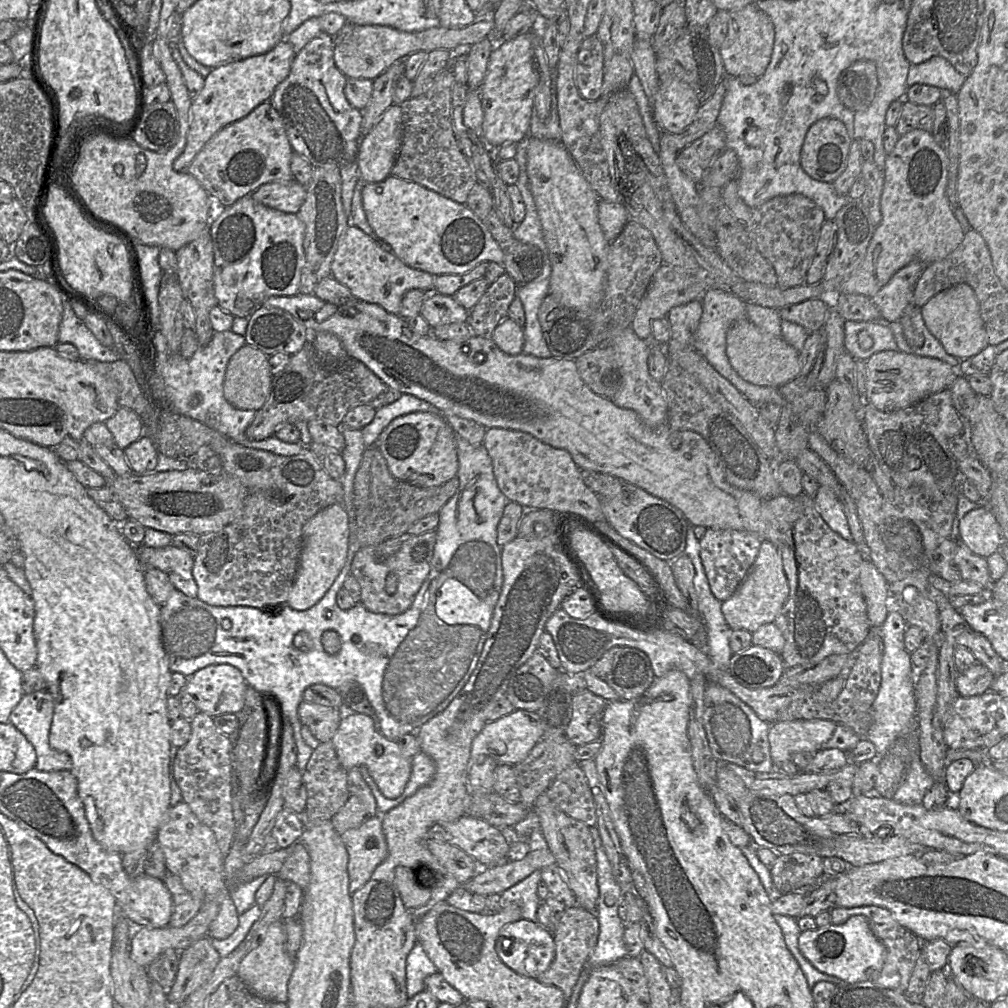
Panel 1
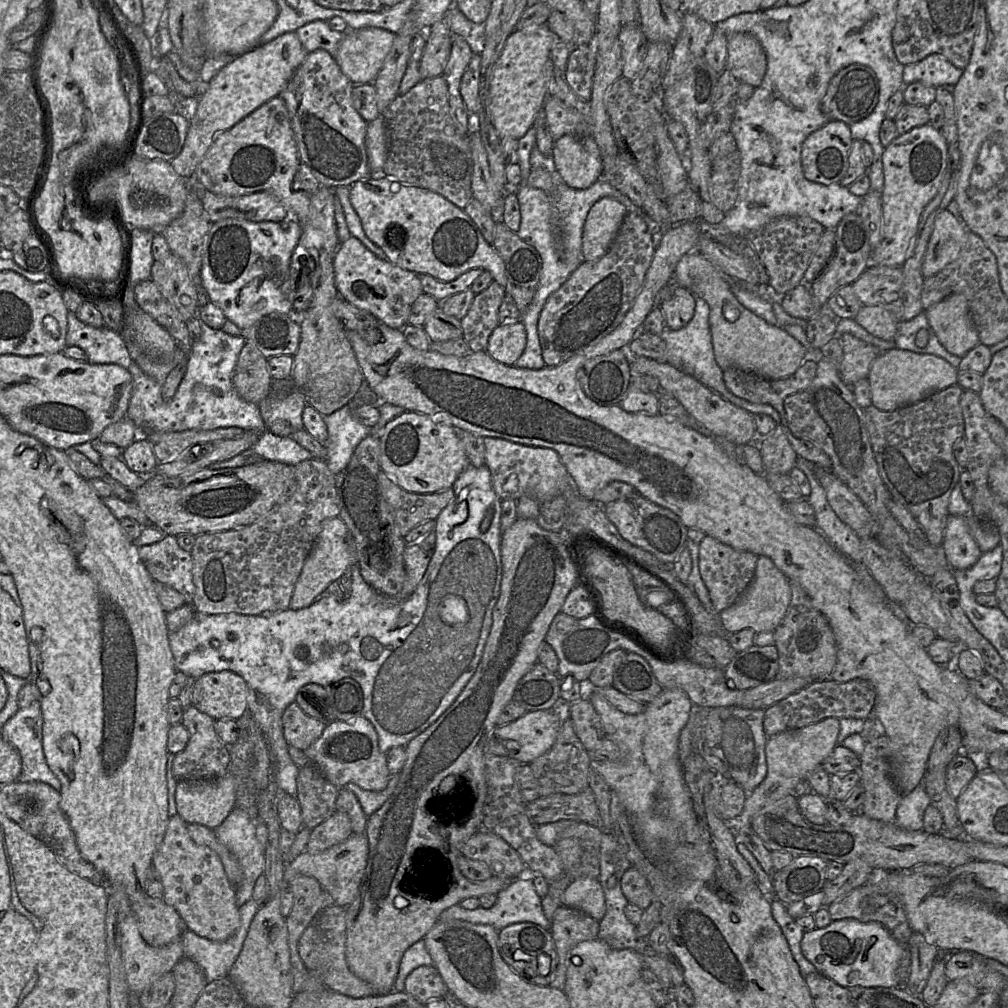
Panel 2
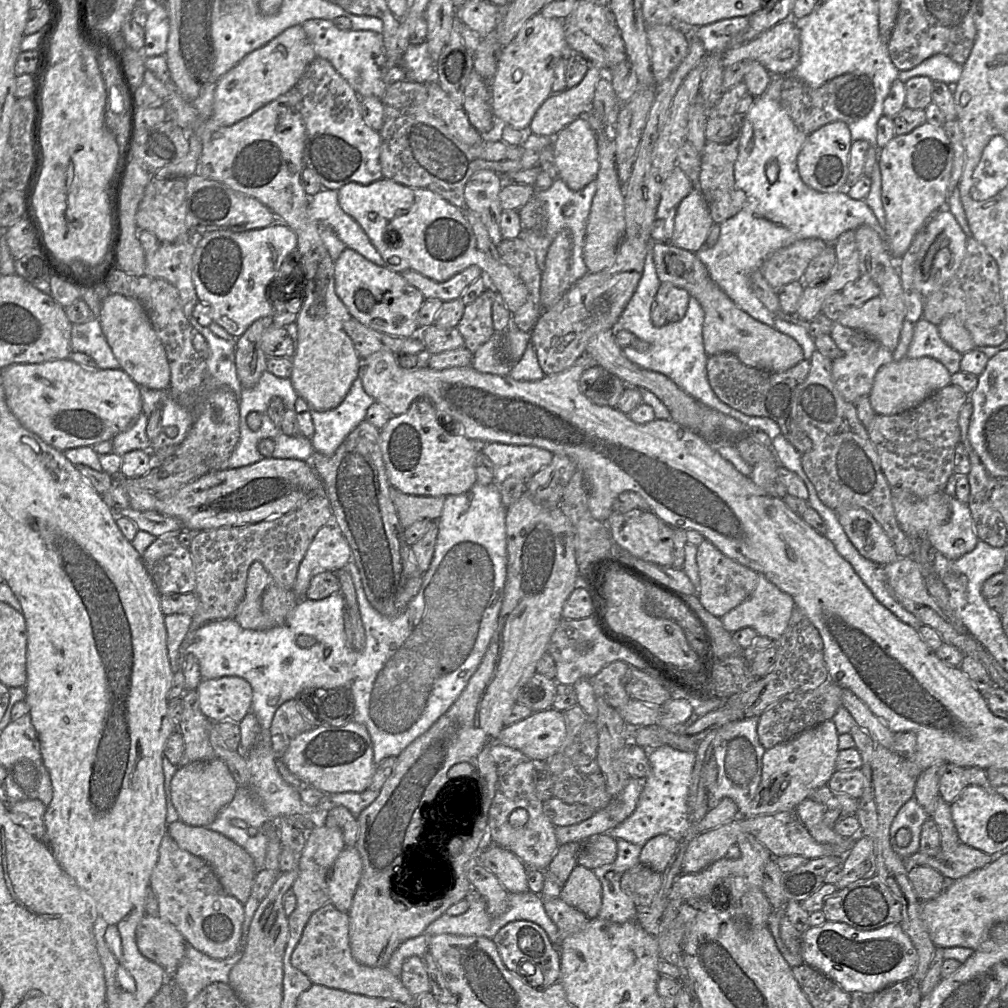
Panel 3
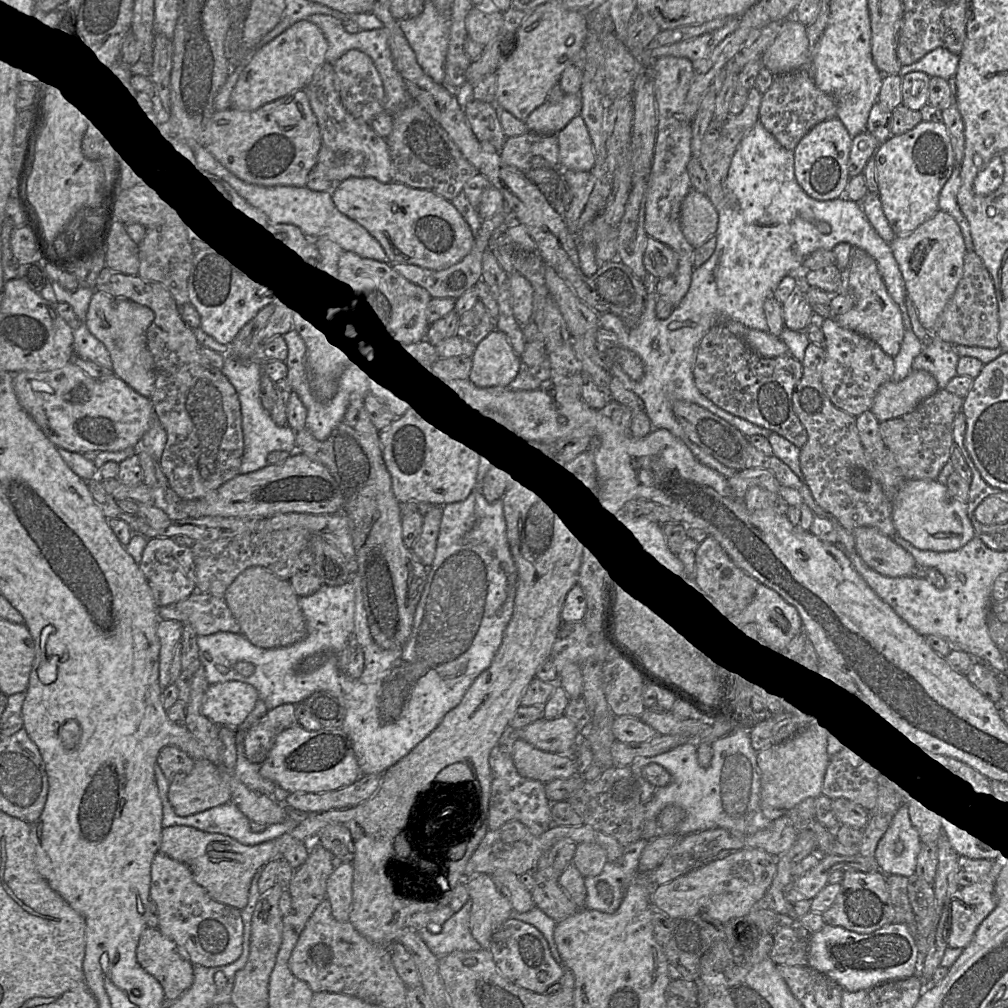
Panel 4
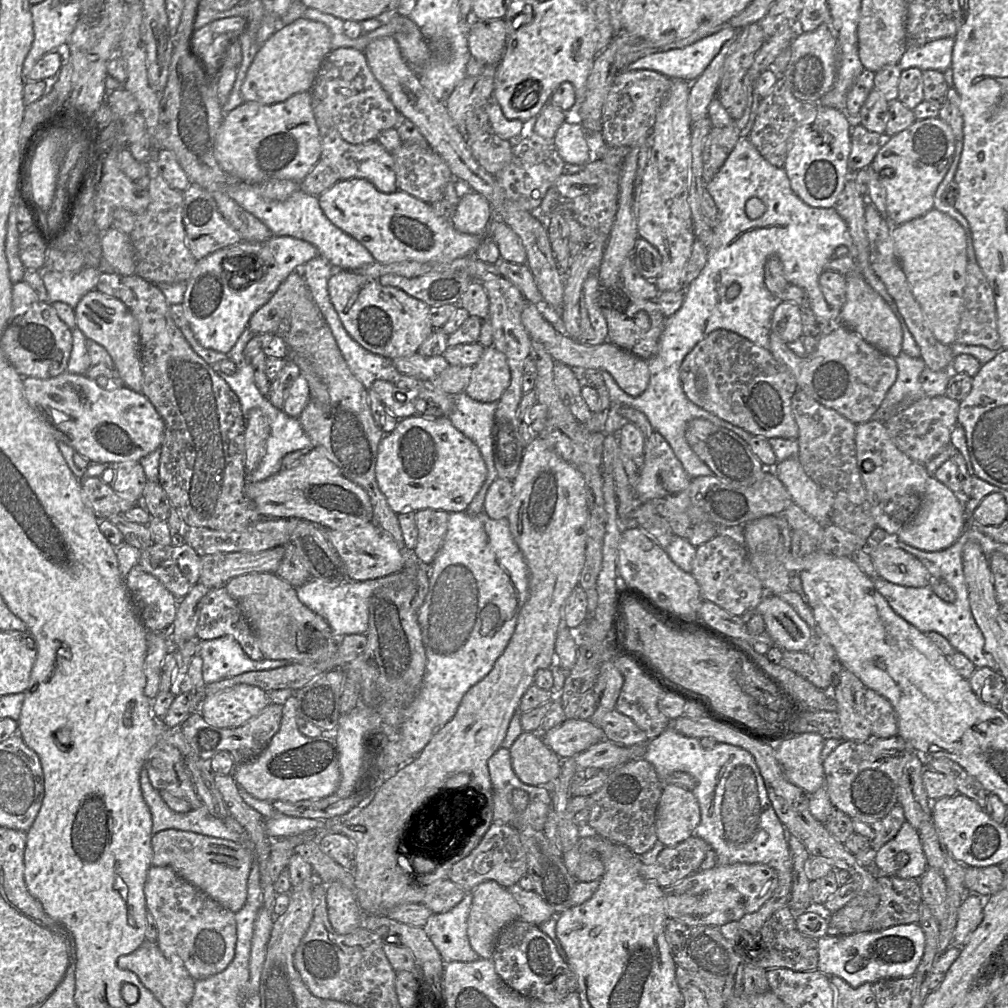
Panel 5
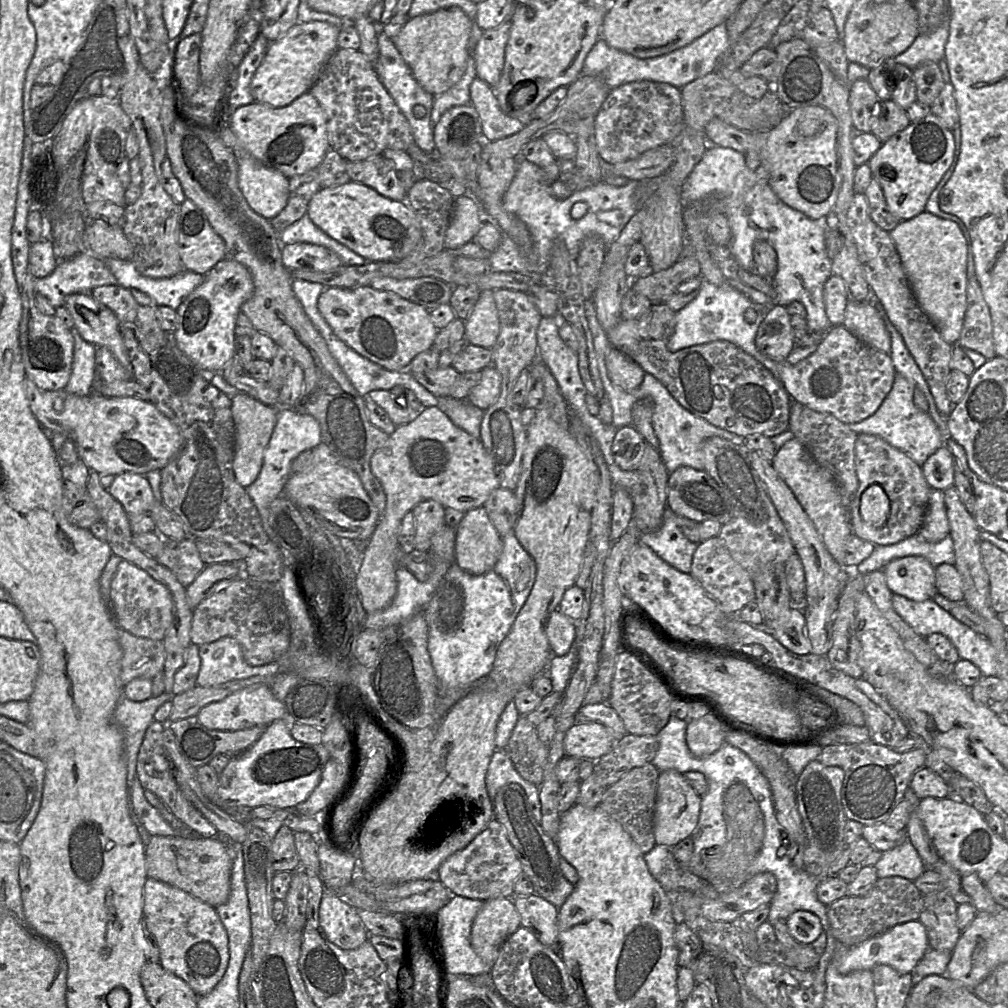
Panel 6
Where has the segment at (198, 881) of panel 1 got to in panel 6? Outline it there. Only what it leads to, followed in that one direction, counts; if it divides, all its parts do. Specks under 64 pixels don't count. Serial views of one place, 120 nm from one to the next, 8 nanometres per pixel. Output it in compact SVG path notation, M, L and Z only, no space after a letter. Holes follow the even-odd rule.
M147 878L143 915L145 926L157 940L162 967L183 979L198 997L211 992L229 961L228 936L216 909L179 888Z

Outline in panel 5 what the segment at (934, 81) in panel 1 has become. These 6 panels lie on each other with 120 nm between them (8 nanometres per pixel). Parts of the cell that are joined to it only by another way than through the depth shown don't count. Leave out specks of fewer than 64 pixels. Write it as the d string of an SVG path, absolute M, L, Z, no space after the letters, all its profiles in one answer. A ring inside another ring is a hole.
M940 38L919 47L907 47L897 63L901 71L918 68L921 71L938 70L944 73L952 66L955 38Z

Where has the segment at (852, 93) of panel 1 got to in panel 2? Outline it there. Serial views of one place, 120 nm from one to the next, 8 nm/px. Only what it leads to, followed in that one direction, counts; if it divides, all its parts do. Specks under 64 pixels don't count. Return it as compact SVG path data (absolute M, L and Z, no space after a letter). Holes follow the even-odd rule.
M853 64L830 80L820 109L828 119L850 125L867 117L878 98L879 82L874 71L868 66Z

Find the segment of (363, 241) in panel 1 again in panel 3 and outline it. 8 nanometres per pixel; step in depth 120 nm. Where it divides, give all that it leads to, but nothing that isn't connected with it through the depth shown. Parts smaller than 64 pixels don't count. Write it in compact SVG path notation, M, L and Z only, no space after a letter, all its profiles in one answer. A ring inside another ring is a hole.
M346 247L334 263L334 288L350 316L361 324L393 337L410 338L419 333L417 313L425 298L400 273L377 266Z

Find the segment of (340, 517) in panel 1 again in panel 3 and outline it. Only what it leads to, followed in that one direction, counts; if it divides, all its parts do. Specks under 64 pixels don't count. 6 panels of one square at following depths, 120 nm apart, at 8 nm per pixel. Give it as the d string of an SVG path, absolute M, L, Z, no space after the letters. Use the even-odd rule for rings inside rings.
M336 524L320 528L301 561L293 591L300 600L305 598L311 579L318 573L337 573L352 559L352 550Z

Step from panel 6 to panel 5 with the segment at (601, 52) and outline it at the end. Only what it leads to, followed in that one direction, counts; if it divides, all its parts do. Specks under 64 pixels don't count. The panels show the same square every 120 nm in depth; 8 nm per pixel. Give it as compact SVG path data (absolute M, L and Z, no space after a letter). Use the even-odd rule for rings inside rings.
M725 27L683 48L656 52L631 62L626 70L652 70L670 79L692 83L708 67L722 46L735 37L736 29Z

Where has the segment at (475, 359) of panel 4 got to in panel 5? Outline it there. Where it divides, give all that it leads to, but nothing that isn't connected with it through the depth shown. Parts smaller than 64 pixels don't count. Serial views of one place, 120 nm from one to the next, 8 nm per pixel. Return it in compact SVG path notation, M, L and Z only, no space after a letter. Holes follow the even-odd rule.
M490 346L485 348L481 358L473 366L465 393L479 402L498 402L510 380L511 372L505 354Z

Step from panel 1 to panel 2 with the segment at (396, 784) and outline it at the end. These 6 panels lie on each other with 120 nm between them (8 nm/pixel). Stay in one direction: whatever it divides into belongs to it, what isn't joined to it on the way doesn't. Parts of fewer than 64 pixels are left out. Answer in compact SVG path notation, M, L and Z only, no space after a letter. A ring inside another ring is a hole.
M363 716L346 722L326 724L322 735L304 753L326 779L339 789L354 783L365 790L381 791L386 788L391 776L386 753L382 753L378 747L377 732L373 724Z

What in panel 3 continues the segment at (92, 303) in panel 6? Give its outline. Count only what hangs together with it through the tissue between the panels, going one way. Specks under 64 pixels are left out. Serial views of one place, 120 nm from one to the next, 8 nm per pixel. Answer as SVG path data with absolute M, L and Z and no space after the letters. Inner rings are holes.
M109 294L102 302L99 322L120 368L139 387L153 390L169 387L170 368L165 348L153 329L148 314L137 300L121 294Z

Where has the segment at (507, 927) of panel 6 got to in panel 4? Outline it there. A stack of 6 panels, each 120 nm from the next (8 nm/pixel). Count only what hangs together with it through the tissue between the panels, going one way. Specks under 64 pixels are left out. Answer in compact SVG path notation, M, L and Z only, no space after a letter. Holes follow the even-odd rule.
M476 874L462 883L466 883L472 900L469 921L471 934L482 949L489 949L494 932L512 917L512 904L498 889L491 875Z

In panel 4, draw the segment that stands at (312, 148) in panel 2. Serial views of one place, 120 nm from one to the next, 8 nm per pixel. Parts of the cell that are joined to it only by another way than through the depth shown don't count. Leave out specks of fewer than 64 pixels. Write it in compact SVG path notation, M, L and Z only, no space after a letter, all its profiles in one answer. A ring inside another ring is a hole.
M326 62L321 65L303 91L316 118L321 137L315 168L324 173L333 185L350 178L373 178L383 184L391 182L386 140L374 132L370 123L353 117L346 110L340 99L339 83L332 64Z

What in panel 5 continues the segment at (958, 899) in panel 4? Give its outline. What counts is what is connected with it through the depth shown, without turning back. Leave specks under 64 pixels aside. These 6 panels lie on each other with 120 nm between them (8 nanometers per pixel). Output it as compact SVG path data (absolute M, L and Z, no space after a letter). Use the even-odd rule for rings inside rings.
M967 893L958 909L953 943L962 946L978 927L983 919L984 899L975 894Z

